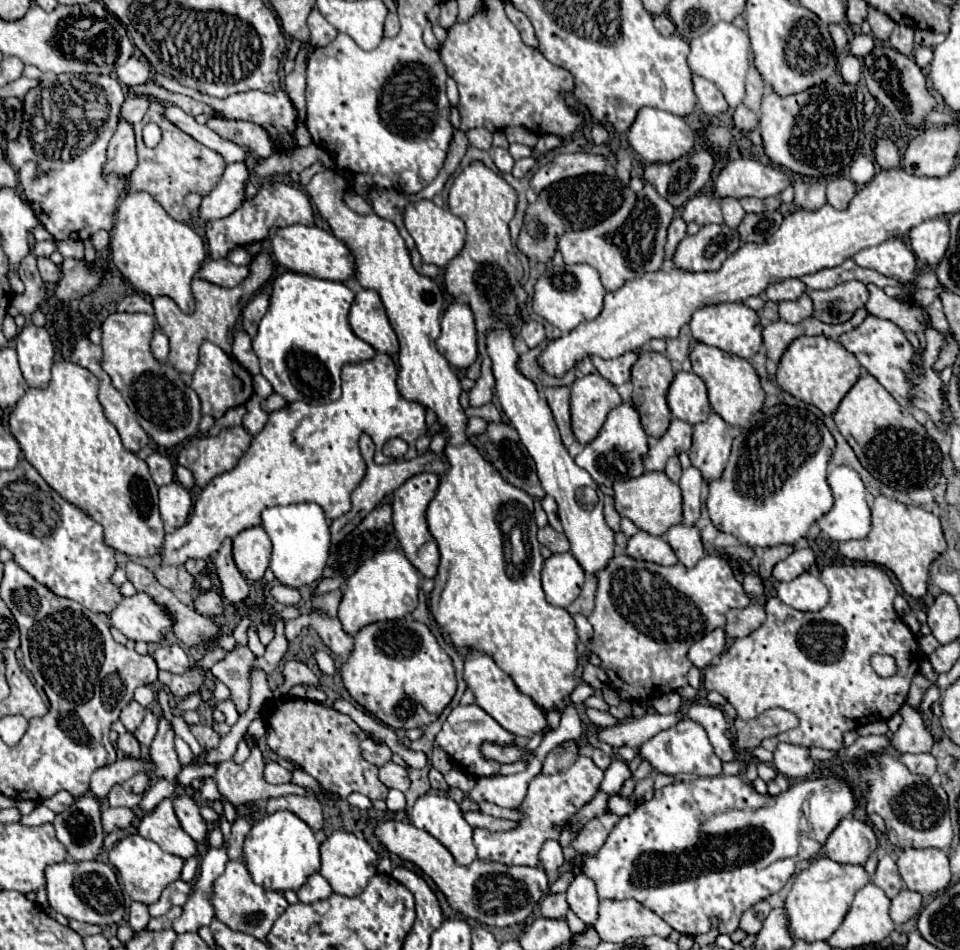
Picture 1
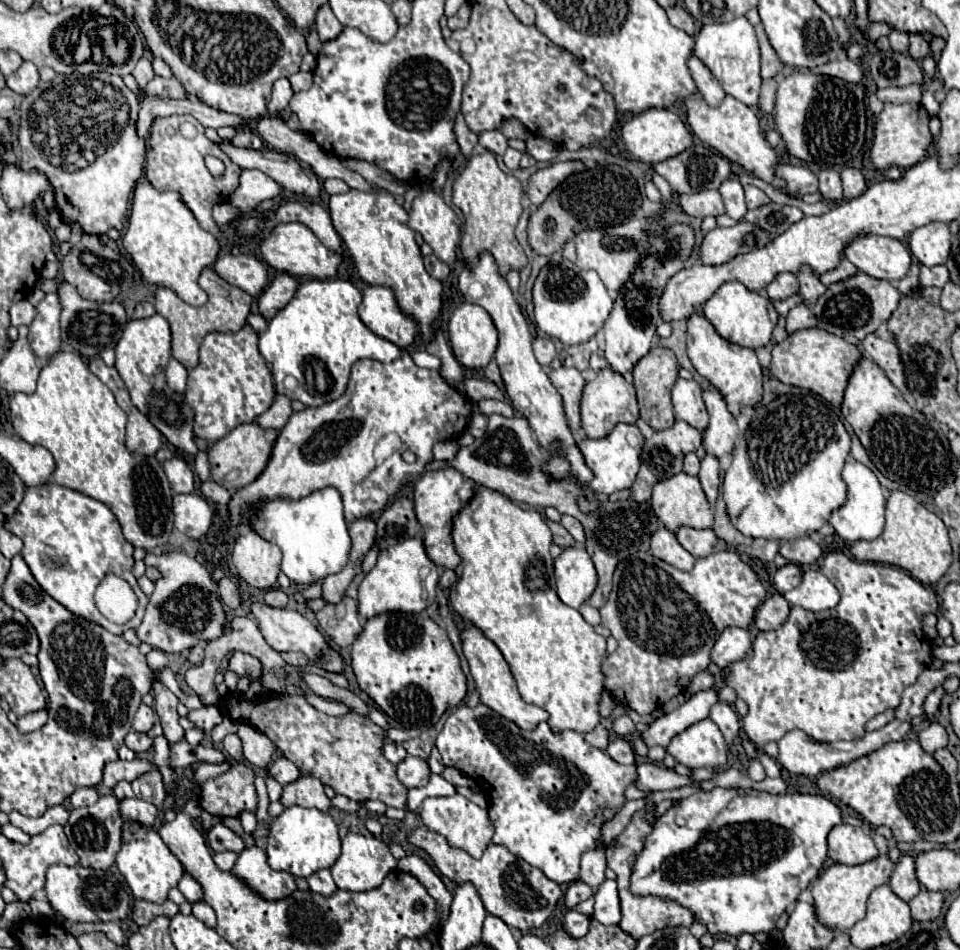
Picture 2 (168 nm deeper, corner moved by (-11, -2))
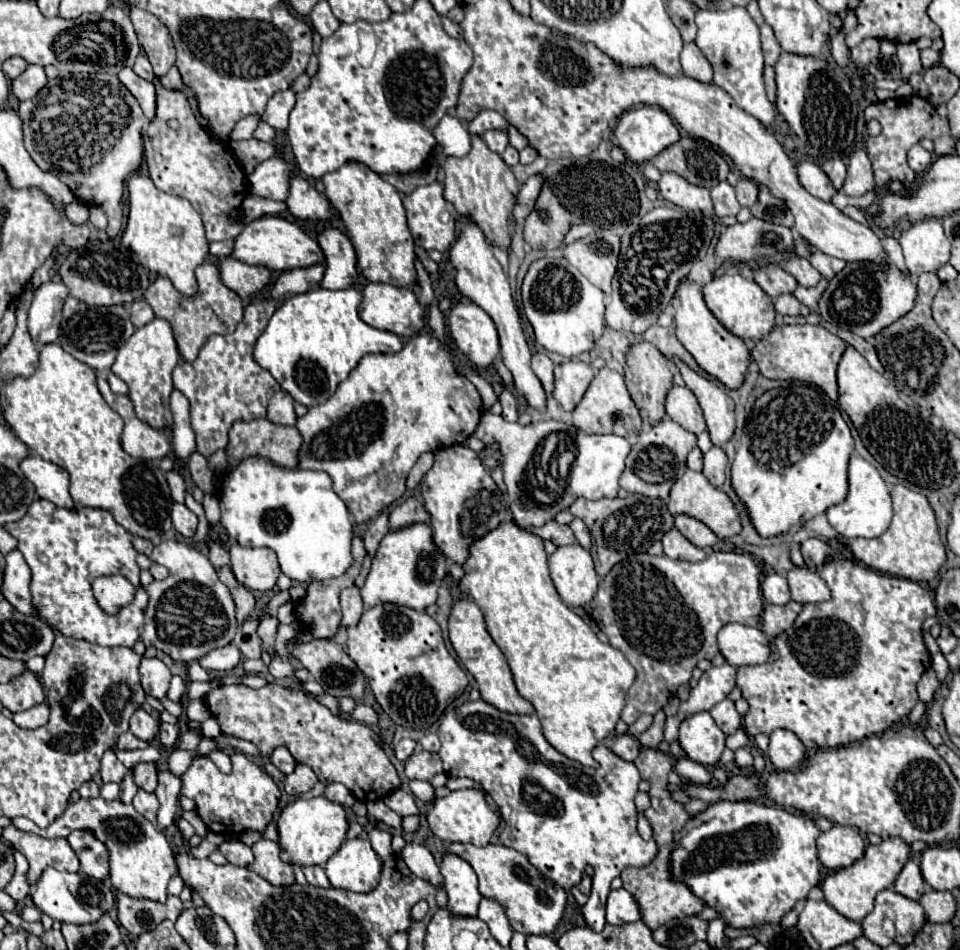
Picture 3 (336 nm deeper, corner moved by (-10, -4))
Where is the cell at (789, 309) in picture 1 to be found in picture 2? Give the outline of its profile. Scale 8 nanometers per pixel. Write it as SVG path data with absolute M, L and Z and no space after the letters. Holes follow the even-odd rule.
M809 266L799 268L797 280L799 280L799 292L805 298L805 304L813 304L827 290L827 286L821 284L819 276L813 274L813 270Z

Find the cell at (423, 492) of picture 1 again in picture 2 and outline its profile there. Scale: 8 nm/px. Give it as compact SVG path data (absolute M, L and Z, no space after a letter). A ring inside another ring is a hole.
M447 466L445 470L427 470L421 476L421 480L415 484L415 492L413 492L415 512L417 512L417 520L423 526L425 550L429 558L441 568L457 568L457 564L461 562L451 538L453 520L455 514L459 514L459 510L463 510L463 506L467 506L467 502L475 496L475 492L477 492L477 484L471 482L471 478L459 474L459 470L451 466Z

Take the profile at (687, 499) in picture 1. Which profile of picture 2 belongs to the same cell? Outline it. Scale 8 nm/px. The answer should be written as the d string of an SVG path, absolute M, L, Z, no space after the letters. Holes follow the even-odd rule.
M707 454L701 460L699 480L701 480L701 486L707 494L707 500L713 504L717 500L717 492L719 492L719 460L715 456Z

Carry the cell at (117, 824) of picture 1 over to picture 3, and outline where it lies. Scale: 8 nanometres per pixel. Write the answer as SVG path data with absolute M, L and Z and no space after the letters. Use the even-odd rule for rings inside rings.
M138 790L134 800L132 800L132 806L144 816L148 818L152 824L156 824L156 814L158 814L158 798L154 794L148 794L148 792L142 792Z

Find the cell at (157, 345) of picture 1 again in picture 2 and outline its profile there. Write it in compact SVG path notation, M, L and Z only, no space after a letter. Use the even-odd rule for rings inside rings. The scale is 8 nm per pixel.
M171 358L169 364L167 364L165 374L167 374L167 384L171 386L171 390L177 392L179 396L183 396L185 394L185 382L187 382L185 366L181 362L177 362L175 358Z

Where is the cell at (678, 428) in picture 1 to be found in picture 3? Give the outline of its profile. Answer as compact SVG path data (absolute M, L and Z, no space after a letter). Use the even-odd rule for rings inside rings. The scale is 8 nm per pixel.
M664 418L648 432L640 432L638 442L626 458L626 470L620 476L620 486L628 492L638 492L648 498L666 500L674 480L678 480L686 470L686 456L696 446L696 434L684 430L670 418Z

